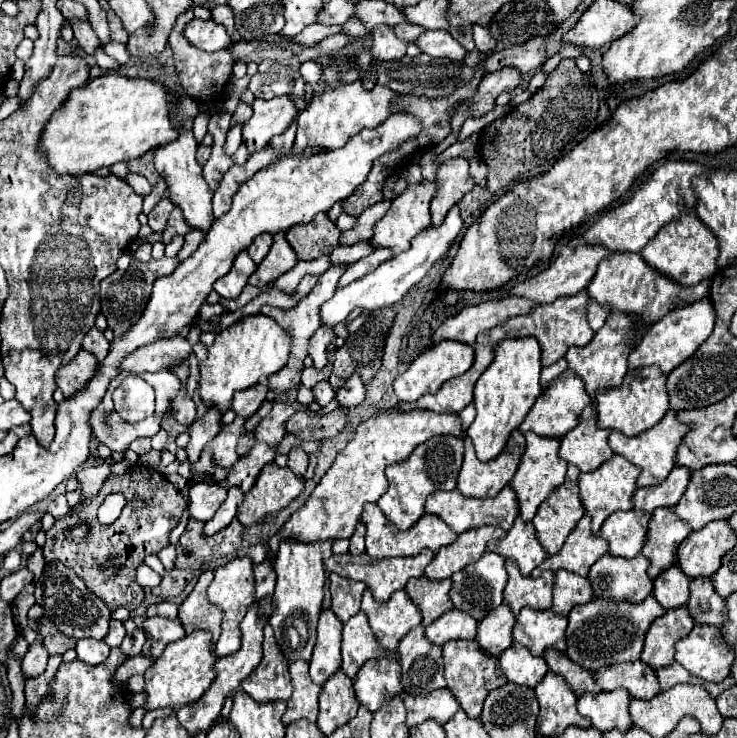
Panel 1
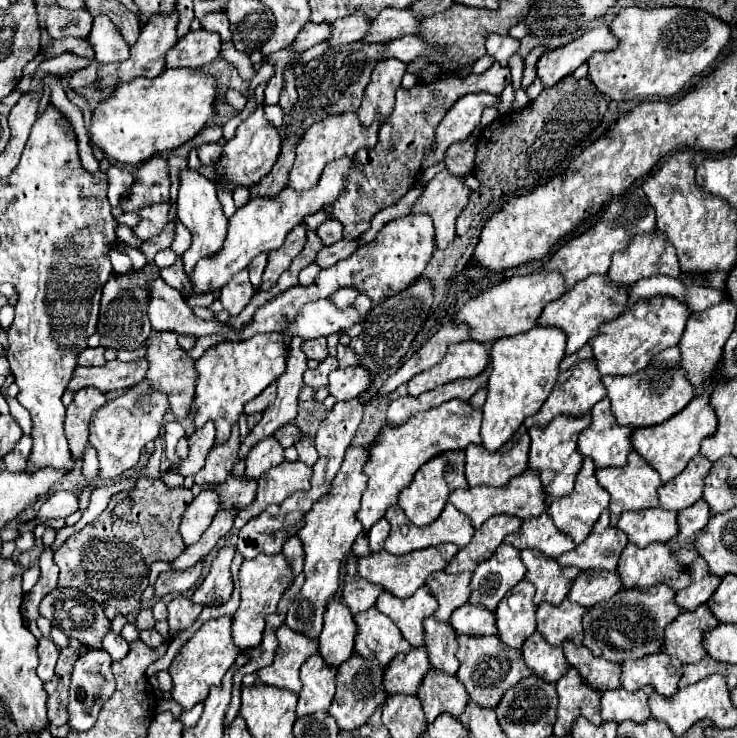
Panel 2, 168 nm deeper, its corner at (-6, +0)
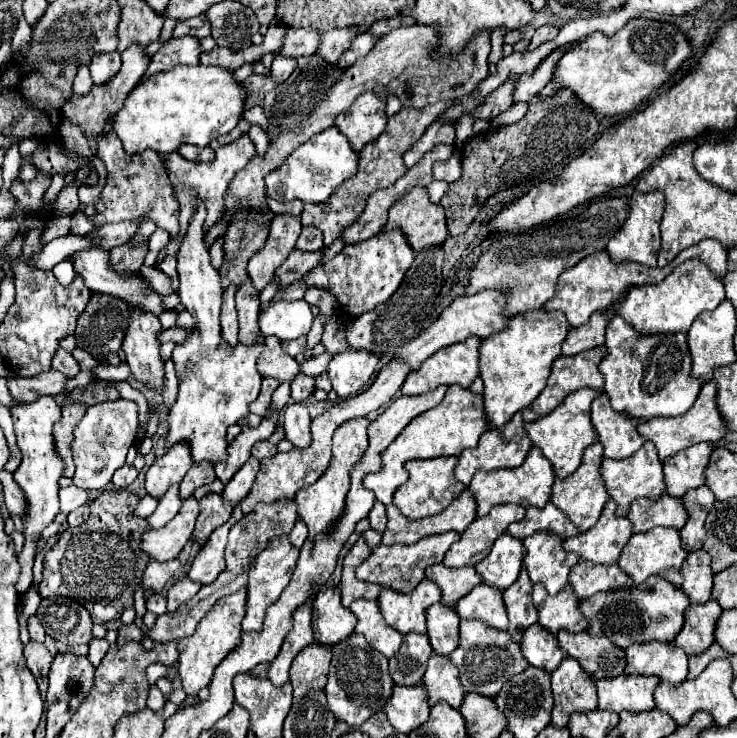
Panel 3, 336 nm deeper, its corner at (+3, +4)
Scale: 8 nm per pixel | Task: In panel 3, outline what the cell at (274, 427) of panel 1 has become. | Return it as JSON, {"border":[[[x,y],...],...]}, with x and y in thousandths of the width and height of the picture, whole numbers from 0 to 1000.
{"border":[[[349,621],[335,623],[330,629],[330,634],[311,650],[305,664],[300,667],[303,678],[313,686],[322,686],[341,667],[341,659],[343,659],[343,650],[346,650],[349,640],[351,640],[351,623]]]}

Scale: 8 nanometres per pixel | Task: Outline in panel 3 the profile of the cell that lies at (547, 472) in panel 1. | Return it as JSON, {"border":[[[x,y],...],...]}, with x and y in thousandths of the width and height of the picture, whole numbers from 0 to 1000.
{"border":[[[788,526],[783,531],[775,531],[764,547],[758,547],[748,561],[729,566],[726,572],[715,572],[712,583],[723,599],[723,604],[734,607],[737,618],[750,629],[753,645],[767,648],[769,642],[780,640],[788,629],[791,610],[802,604],[807,596],[807,580],[802,580],[802,545],[815,537],[818,528],[805,528],[805,526]]]}

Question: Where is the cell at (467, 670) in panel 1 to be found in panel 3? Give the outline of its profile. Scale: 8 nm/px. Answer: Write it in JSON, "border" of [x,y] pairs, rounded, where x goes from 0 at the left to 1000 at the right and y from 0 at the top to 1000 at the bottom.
{"border":[[[655,840],[626,843],[626,867],[620,881],[612,883],[609,892],[623,905],[623,919],[634,938],[647,938],[666,946],[672,946],[672,940],[688,921],[693,921],[699,913],[710,911],[718,902],[707,886],[707,875],[693,867],[693,859],[666,851],[664,846],[655,846]]]}

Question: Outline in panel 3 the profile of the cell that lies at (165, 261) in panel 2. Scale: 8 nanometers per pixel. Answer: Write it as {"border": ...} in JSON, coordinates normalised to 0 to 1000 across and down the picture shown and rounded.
{"border":[[[224,350],[224,355],[218,358],[218,366],[227,369],[227,374],[232,374],[232,385],[237,385],[237,393],[240,396],[240,388],[243,388],[243,374],[240,374],[240,352],[237,350]]]}

